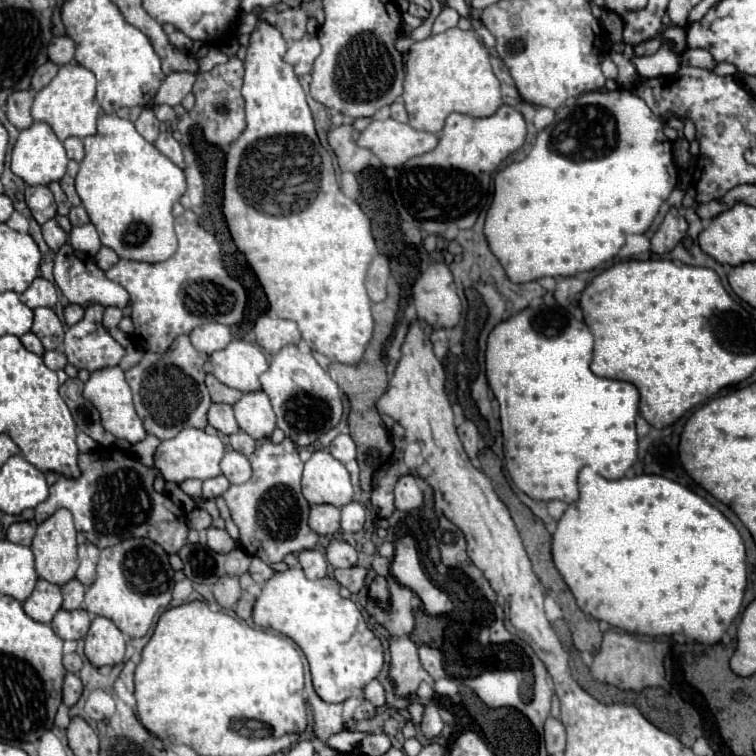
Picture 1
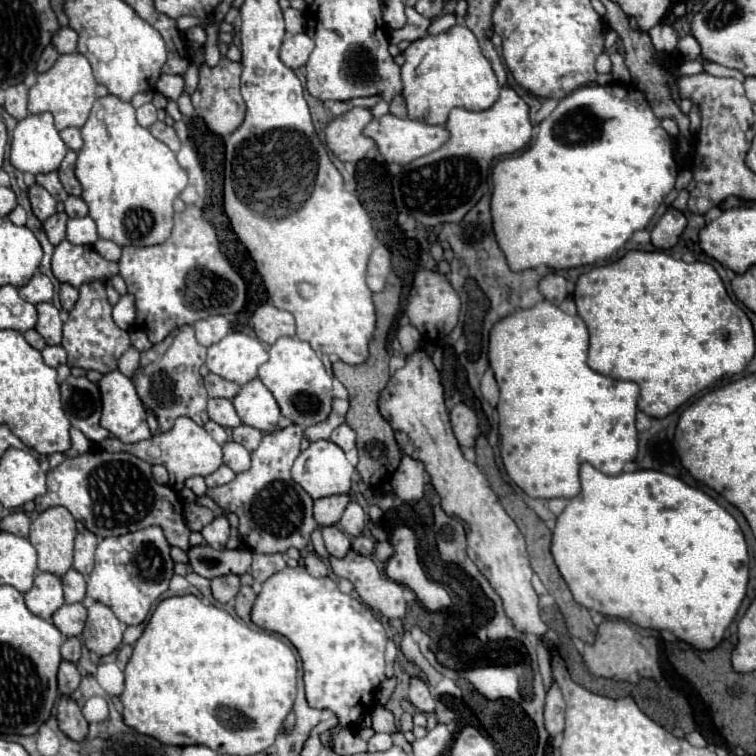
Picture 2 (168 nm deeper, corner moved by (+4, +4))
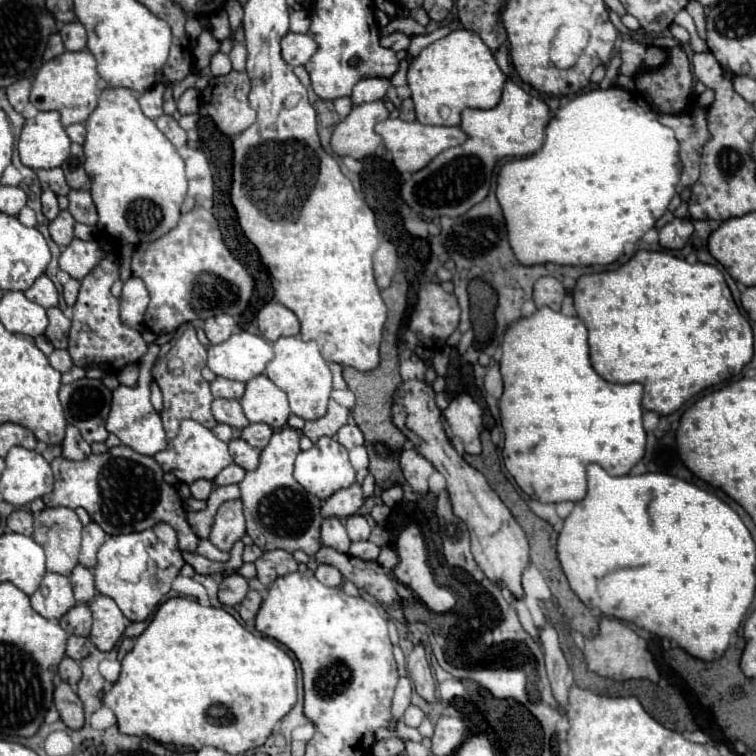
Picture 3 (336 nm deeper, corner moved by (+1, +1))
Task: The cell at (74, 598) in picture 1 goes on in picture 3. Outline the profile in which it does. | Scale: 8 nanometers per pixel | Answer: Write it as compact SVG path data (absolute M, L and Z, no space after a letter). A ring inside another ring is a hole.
M75 566L71 572L71 584L73 584L73 592L75 592L75 600L77 602L89 602L97 590L95 590L95 582L93 582L93 572L85 566Z

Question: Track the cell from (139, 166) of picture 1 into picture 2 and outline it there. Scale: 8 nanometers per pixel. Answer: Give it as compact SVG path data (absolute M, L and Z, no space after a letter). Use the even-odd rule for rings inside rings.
M114 95L96 99L86 125L80 131L84 147L80 149L76 161L76 179L82 185L82 199L88 205L90 217L98 225L98 237L114 241L120 247L124 245L148 247L164 243L172 231L172 215L174 215L172 203L188 183L186 171L178 165L176 155L162 141L154 139L148 129L136 123L132 103L120 101Z

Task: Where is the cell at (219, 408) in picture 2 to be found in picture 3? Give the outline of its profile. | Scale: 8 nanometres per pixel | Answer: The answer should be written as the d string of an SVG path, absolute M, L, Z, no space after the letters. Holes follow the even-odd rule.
M215 398L211 404L213 416L217 422L229 424L233 428L245 428L249 426L249 420L243 414L243 408L239 400L225 400L225 398Z

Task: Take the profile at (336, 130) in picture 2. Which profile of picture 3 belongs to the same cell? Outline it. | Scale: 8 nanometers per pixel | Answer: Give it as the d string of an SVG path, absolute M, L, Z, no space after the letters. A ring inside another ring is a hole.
M375 100L375 102L367 102L367 104L361 104L361 106L355 106L355 108L351 110L351 114L349 114L347 118L343 118L343 120L335 126L335 130L333 130L333 136L331 136L331 148L333 148L333 152L339 154L339 156L353 156L353 158L357 158L357 160L367 158L367 156L373 156L374 154L378 157L383 155L385 160L389 160L389 162L393 164L393 154L387 150L383 138L375 132L375 124L381 122L381 120L385 120L385 118L389 118L389 110L385 108L385 102L383 102L383 100Z

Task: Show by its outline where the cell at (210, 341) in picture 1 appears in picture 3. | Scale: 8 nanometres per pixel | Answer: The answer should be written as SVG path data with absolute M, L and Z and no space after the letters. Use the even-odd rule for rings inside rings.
M219 314L219 316L207 318L203 330L205 330L211 344L221 344L233 334L235 326L237 326L237 322L229 314Z

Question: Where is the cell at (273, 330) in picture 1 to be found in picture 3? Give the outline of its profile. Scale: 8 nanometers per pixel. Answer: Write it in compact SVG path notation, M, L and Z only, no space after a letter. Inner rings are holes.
M267 302L257 314L261 334L275 342L281 336L295 336L299 334L299 320L297 316L279 302Z

